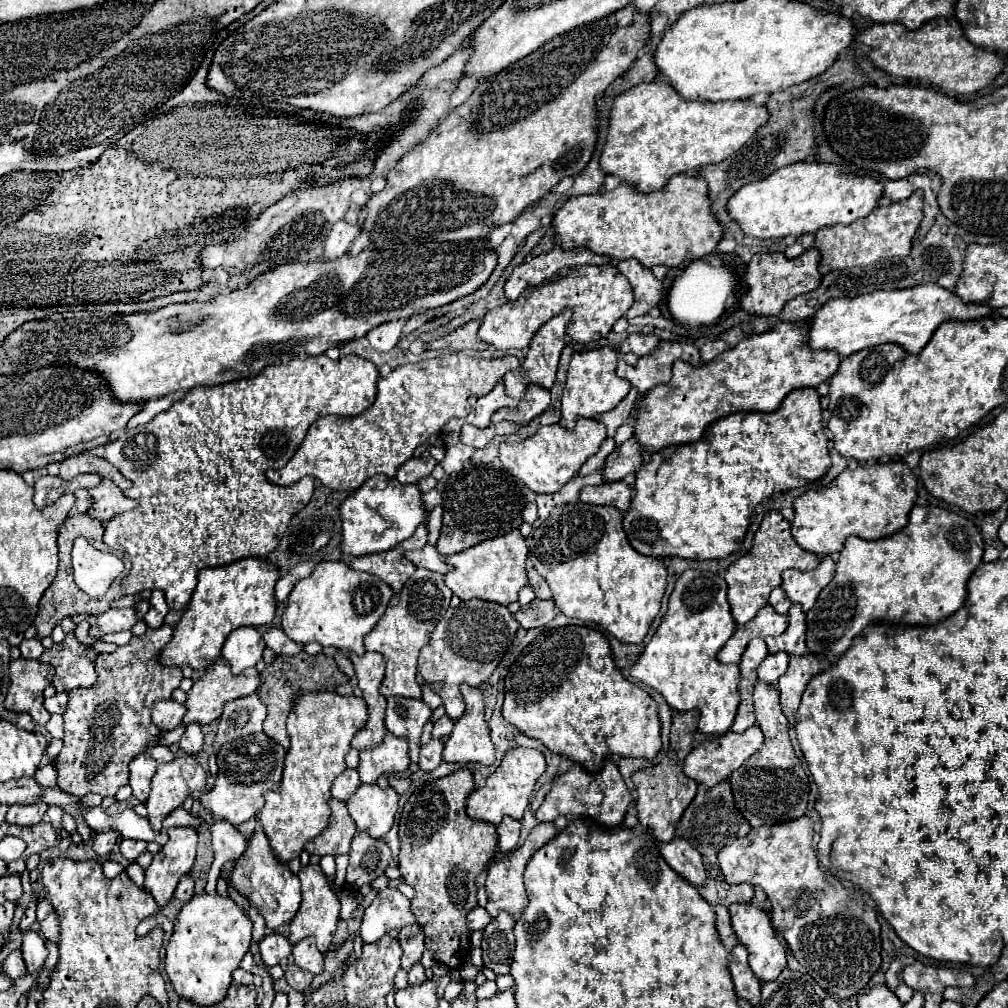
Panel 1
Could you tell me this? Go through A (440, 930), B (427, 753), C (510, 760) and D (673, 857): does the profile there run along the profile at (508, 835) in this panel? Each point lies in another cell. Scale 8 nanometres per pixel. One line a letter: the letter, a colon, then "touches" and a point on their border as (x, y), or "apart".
A: touches (497, 839)
B: apart
C: touches (508, 816)
D: apart

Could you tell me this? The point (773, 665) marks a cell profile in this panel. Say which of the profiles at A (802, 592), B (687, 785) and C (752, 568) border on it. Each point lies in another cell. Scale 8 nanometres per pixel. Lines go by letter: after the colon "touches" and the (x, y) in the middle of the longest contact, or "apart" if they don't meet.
A: apart
B: apart
C: apart

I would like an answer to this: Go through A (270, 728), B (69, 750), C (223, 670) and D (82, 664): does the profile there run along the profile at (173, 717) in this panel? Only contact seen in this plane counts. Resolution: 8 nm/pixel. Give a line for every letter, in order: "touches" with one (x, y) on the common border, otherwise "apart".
A: apart
B: touches (150, 712)
C: touches (184, 714)
D: apart

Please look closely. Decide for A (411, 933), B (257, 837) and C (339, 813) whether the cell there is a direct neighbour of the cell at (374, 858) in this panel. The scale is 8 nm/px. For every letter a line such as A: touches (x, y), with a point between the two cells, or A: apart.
A: apart
B: apart
C: touches (351, 842)

